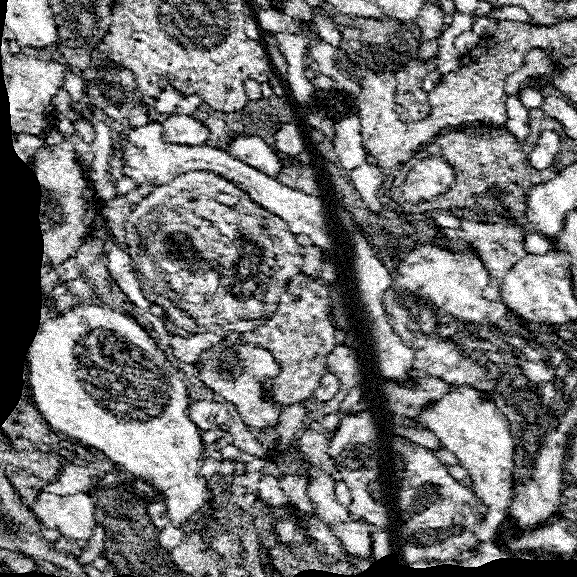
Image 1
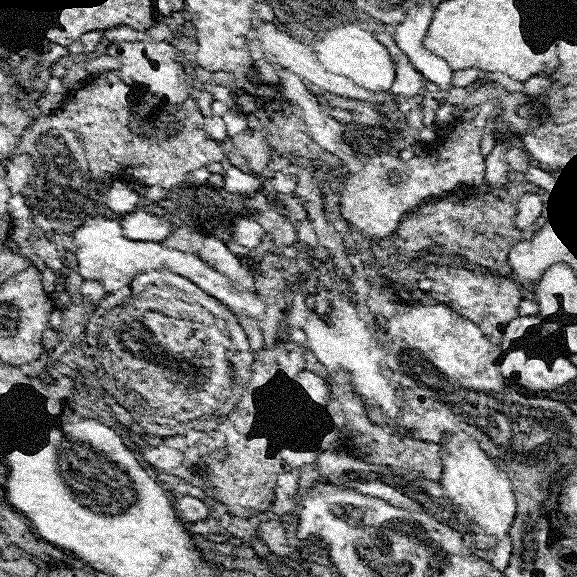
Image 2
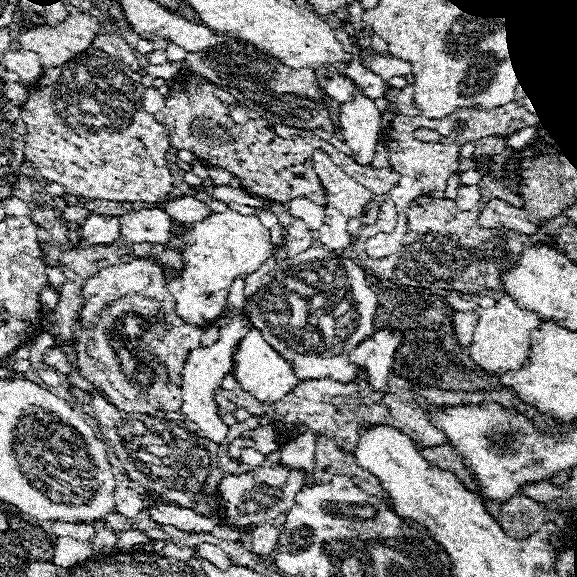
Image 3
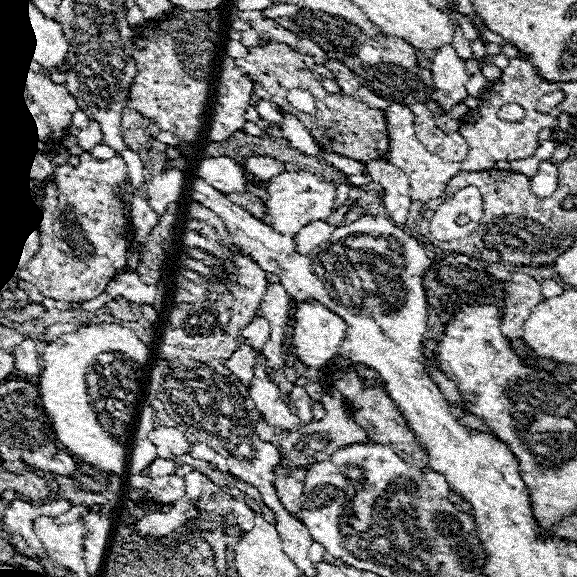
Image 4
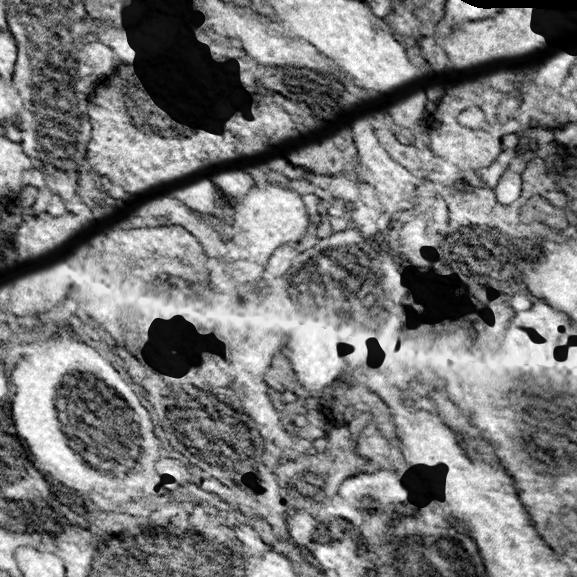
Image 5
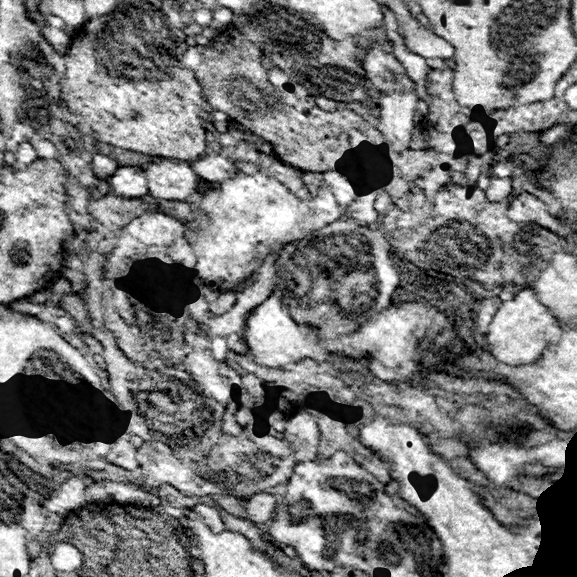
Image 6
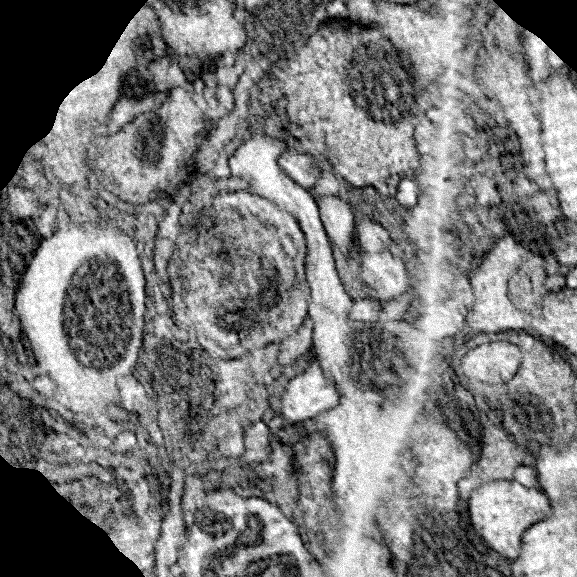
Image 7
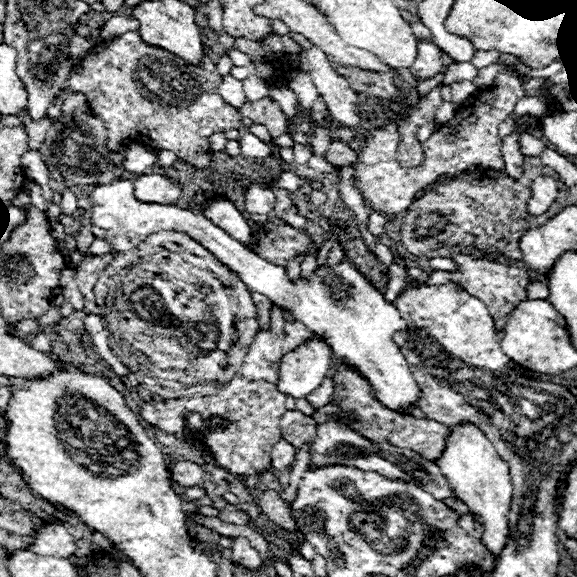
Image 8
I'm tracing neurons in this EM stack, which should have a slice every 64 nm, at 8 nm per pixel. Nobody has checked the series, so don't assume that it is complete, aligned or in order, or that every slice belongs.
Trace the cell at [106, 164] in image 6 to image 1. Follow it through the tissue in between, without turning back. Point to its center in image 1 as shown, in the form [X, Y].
[188, 106]

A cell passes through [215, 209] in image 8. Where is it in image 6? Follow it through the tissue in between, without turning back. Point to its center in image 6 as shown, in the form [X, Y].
[164, 179]

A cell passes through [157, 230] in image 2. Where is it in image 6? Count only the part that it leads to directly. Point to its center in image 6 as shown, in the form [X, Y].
[128, 183]

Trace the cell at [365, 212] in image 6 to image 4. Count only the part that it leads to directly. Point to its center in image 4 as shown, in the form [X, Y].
[397, 198]

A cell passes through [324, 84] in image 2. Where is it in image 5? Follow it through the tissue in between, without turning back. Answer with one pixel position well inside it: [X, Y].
[266, 45]

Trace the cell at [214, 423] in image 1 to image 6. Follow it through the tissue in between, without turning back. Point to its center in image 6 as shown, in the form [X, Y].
[123, 453]

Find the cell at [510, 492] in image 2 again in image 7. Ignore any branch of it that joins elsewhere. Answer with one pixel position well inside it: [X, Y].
[366, 430]

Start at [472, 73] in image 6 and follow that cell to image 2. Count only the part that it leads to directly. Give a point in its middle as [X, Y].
[512, 29]

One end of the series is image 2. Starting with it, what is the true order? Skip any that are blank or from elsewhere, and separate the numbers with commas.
2, 8, 1, 7, 4, 5, 3, 6

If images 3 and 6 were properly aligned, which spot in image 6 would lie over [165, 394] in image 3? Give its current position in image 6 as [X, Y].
[176, 352]

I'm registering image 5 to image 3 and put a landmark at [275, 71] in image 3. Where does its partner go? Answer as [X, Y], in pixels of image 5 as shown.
[346, 91]

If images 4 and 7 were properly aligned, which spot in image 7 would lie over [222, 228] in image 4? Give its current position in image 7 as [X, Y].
[301, 256]

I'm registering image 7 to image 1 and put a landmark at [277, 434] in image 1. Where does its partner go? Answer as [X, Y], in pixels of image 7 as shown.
[173, 457]

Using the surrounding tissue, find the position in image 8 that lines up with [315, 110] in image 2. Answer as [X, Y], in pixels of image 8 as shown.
[335, 82]

